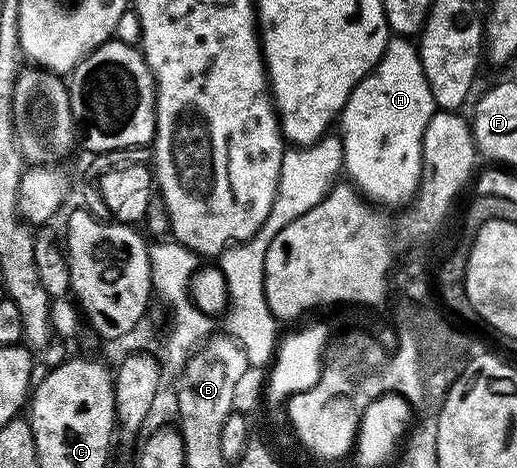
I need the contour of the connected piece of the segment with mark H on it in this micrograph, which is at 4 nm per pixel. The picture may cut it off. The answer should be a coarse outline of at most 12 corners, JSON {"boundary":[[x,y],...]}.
{"boundary":[[391,38],[342,107],[344,172],[406,206],[436,105],[415,41]]}

